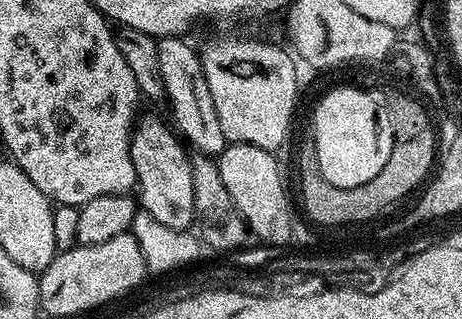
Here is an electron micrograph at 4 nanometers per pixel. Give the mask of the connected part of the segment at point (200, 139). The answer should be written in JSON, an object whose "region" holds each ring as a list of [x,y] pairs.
{"region":[[[184,36],[163,37],[157,43],[166,100],[170,106],[173,104],[172,124],[190,146],[193,144],[197,148],[198,154],[219,155],[227,144],[223,127],[219,123],[219,115],[215,115],[215,103],[211,103],[211,90],[208,89],[207,79],[203,75],[198,50],[193,50],[185,40]]]}

